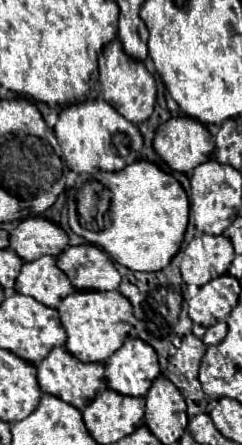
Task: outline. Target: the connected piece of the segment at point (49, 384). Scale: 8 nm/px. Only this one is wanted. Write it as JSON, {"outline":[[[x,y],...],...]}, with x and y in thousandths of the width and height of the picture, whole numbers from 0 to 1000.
{"outline":[[[219,784],[153,816],[153,856],[174,888],[244,892],[277,910],[302,910],[318,924],[335,924],[384,897],[384,888],[434,870],[434,825],[417,816],[335,816],[277,784]]]}

